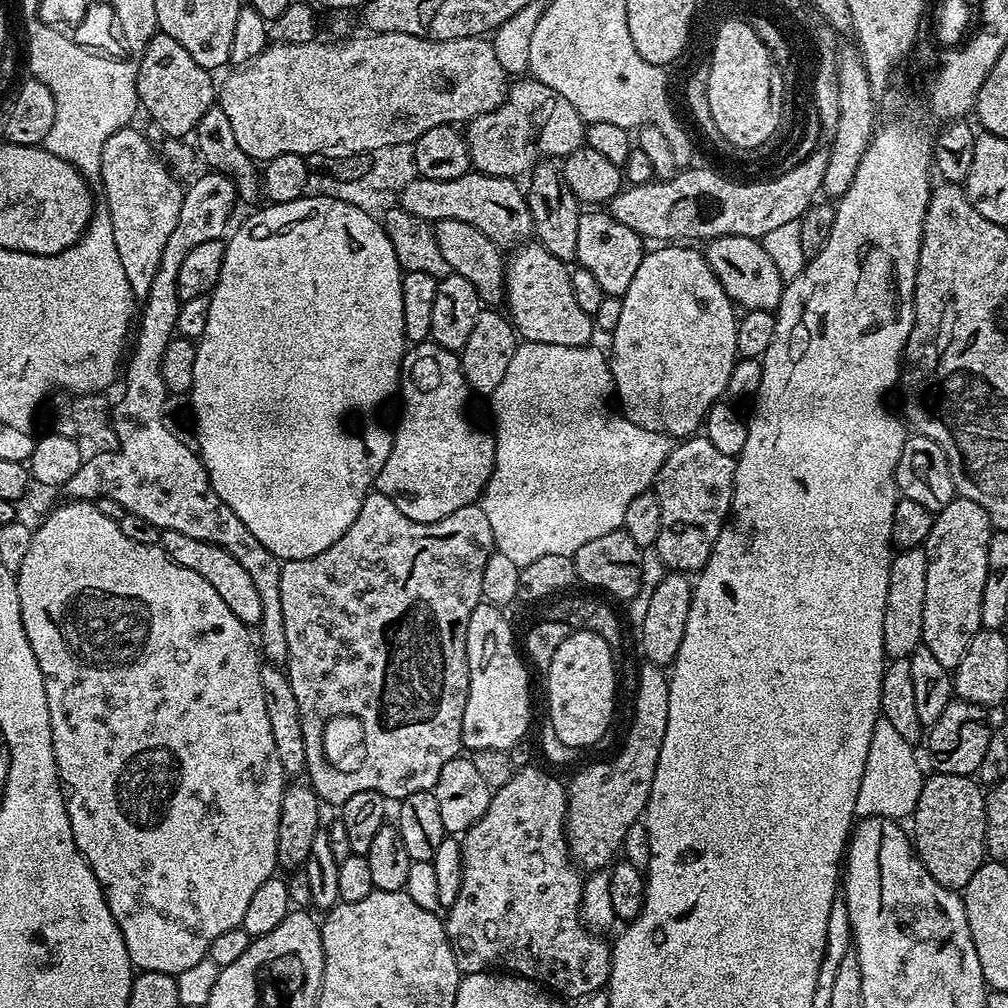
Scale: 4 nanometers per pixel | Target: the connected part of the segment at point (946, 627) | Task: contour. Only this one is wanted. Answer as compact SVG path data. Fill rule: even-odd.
M953 498L945 508L935 513L930 534L922 545L926 554L926 602L922 606L922 644L923 647L930 650L930 654L934 654L934 658L938 658L938 662L942 662L942 666L946 666L950 670L954 670L958 666L958 662L962 662L962 654L966 654L966 646L970 646L970 638L974 638L974 634L981 629L982 589L986 587L986 546L990 546L990 538L993 531L994 529L990 518L986 514L986 510L982 510L982 506L978 506L978 502L963 498Z

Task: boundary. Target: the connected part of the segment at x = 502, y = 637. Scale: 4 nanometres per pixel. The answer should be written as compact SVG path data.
M481 602L474 614L470 614L470 626L466 630L468 697L462 714L460 742L472 752L507 752L529 735L528 723L532 720L532 696L528 693L529 665L517 647L518 636L512 633L511 622L500 612L503 611L497 605Z

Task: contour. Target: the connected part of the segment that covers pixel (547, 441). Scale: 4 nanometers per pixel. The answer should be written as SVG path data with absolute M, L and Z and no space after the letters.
M520 342L514 350L514 358L510 358L510 367L506 369L506 375L502 378L498 390L494 390L490 397L492 412L496 415L496 457L494 458L494 470L488 484L484 487L484 495L478 503L490 522L492 531L492 543L495 551L506 554L510 562L514 562L520 569L538 558L546 558L546 554L562 554L573 557L580 546L591 542L594 538L600 538L604 534L610 534L616 529L623 529L626 518L626 506L634 500L639 492L649 491L653 487L656 475L660 467L666 462L674 447L673 441L660 432L642 430L642 426L631 424L623 415L612 413L608 405L608 399L613 399L614 385L612 382L612 366L609 357L597 346L550 346L546 342Z

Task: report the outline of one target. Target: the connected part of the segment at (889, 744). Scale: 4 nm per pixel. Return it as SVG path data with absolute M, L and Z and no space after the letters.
M882 718L877 720L870 738L870 754L866 758L862 786L858 786L857 817L891 816L897 822L903 821L903 816L904 819L911 817L926 779L926 772L920 769L920 760L912 748L915 748L913 741L902 738L891 722Z

